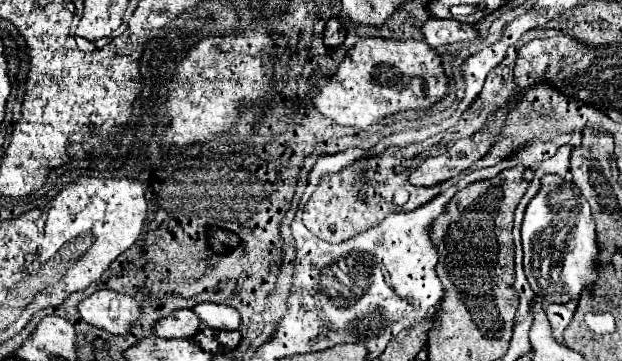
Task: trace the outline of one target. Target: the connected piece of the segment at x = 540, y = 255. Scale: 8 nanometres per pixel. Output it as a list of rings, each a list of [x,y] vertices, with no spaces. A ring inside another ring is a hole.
[[[547,174],[543,178],[539,194],[529,202],[525,210],[521,238],[523,238],[523,252],[525,252],[523,268],[535,296],[545,298],[547,302],[567,304],[571,300],[579,300],[583,292],[595,290],[597,280],[599,280],[599,272],[597,272],[599,244],[597,244],[597,234],[595,234],[595,222],[591,218],[587,200],[579,194],[579,188],[571,180],[563,180],[557,174]]]

